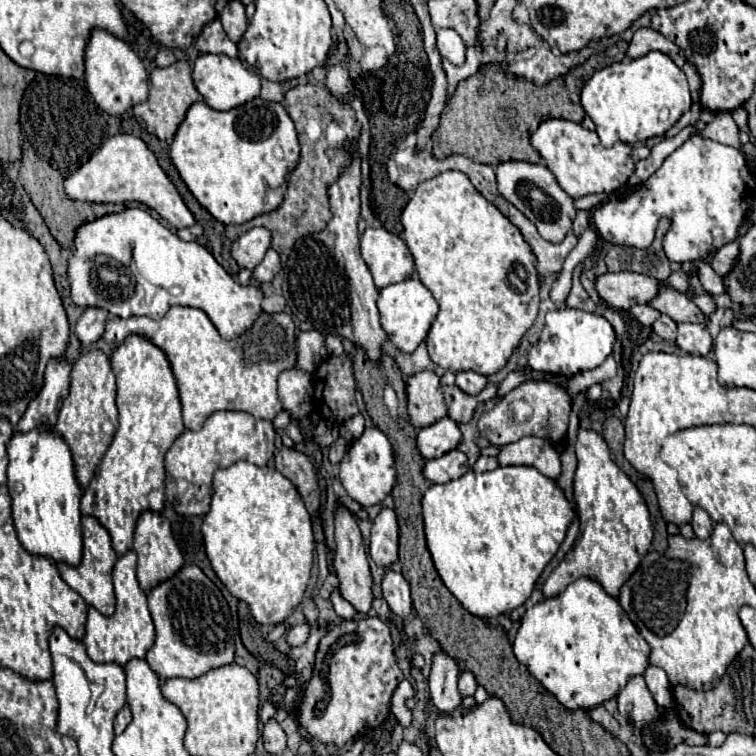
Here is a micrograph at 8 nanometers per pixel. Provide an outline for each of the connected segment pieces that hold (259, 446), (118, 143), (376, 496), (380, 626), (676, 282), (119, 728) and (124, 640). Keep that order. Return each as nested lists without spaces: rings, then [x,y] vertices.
[[[216,411],[200,431],[186,429],[166,453],[166,499],[176,513],[204,515],[210,507],[210,483],[216,469],[230,467],[236,461],[266,465],[274,453],[272,421],[254,419],[242,411]]]
[[[114,135],[104,141],[104,145],[76,171],[72,173],[66,183],[64,191],[68,199],[88,201],[88,203],[140,203],[148,209],[156,211],[162,219],[172,223],[174,227],[192,227],[196,221],[188,207],[184,205],[182,197],[178,195],[176,187],[170,183],[168,175],[158,165],[154,153],[146,147],[140,137],[134,135]]]
[[[370,427],[362,433],[360,439],[356,439],[350,447],[350,451],[340,461],[340,481],[348,495],[358,501],[362,507],[378,505],[394,487],[396,483],[396,469],[394,467],[394,455],[390,441],[378,427]]]
[[[364,617],[360,621],[342,621],[336,629],[338,633],[342,631],[342,639],[336,645],[336,649],[332,651],[330,657],[330,665],[328,665],[328,701],[326,701],[326,709],[322,711],[322,707],[318,709],[316,703],[318,701],[304,701],[300,711],[298,711],[298,723],[300,727],[304,727],[314,739],[322,741],[322,743],[334,743],[334,745],[346,745],[348,741],[362,737],[364,733],[374,731],[390,713],[390,697],[394,693],[394,689],[398,687],[398,683],[404,679],[402,671],[398,669],[396,661],[394,661],[394,643],[392,643],[392,635],[390,635],[390,627],[380,621],[378,617]]]
[[[674,271],[674,273],[668,277],[668,285],[670,285],[672,289],[676,289],[676,291],[686,293],[686,289],[688,289],[688,275],[686,275],[684,271]]]
[[[128,703],[122,707],[122,711],[116,715],[116,721],[114,721],[114,731],[116,735],[120,735],[128,725],[130,725],[130,719],[132,719],[132,711],[128,707]]]
[[[128,551],[126,555],[118,557],[112,577],[114,577],[114,591],[116,591],[116,613],[112,617],[104,617],[96,609],[90,609],[86,621],[86,635],[82,643],[88,651],[88,657],[94,663],[118,663],[120,667],[126,667],[130,659],[146,657],[150,643],[154,643],[154,623],[146,607],[146,593],[140,589],[136,579],[134,551]]]

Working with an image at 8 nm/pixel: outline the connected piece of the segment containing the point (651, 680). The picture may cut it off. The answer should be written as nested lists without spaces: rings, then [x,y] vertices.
[[[648,665],[644,671],[644,679],[646,679],[646,685],[648,685],[654,701],[664,709],[672,707],[672,703],[674,703],[672,687],[670,687],[670,681],[668,681],[664,669],[660,669],[656,665]]]

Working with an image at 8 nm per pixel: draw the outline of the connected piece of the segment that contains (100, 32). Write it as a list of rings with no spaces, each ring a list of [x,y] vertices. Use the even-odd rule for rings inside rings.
[[[92,29],[86,43],[86,85],[96,105],[108,115],[122,115],[134,103],[142,103],[148,97],[148,73],[140,57],[120,37],[106,29]]]

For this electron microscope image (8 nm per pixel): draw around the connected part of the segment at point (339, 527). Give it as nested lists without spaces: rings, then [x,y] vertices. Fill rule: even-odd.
[[[338,505],[334,511],[334,523],[336,523],[336,555],[334,555],[334,569],[340,579],[340,595],[354,605],[358,613],[368,613],[372,607],[372,577],[368,567],[368,555],[364,539],[357,520],[350,513],[348,507]]]

